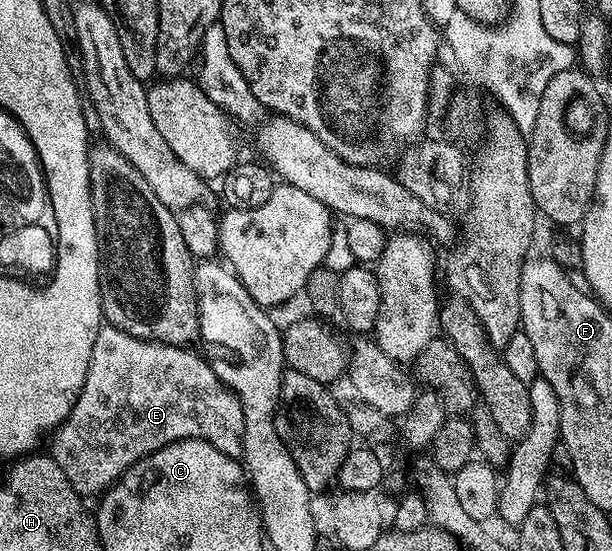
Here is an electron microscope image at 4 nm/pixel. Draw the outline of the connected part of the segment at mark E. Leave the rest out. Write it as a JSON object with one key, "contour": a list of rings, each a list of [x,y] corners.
{"contour":[[[101,325],[94,340],[86,380],[74,408],[54,431],[56,439],[50,453],[82,496],[103,495],[135,462],[183,438],[202,438],[224,454],[239,455],[244,448],[242,404],[236,398],[235,390],[226,385],[221,375],[220,378],[212,371],[211,364],[187,345],[139,338],[117,326]]]}

